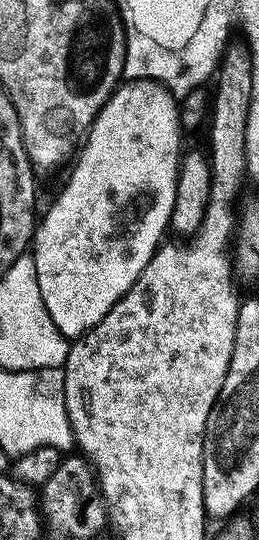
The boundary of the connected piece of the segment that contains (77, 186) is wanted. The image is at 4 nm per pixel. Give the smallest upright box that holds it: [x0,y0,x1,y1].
[30,80,182,340]

